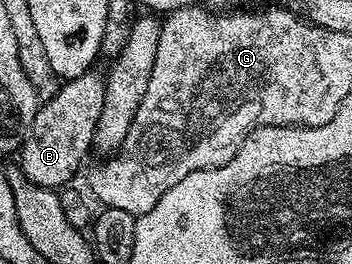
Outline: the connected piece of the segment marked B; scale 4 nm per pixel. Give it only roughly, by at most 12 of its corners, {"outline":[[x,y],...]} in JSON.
{"outline":[[103,72],[64,81],[18,150],[30,183],[59,190],[93,152]]}

